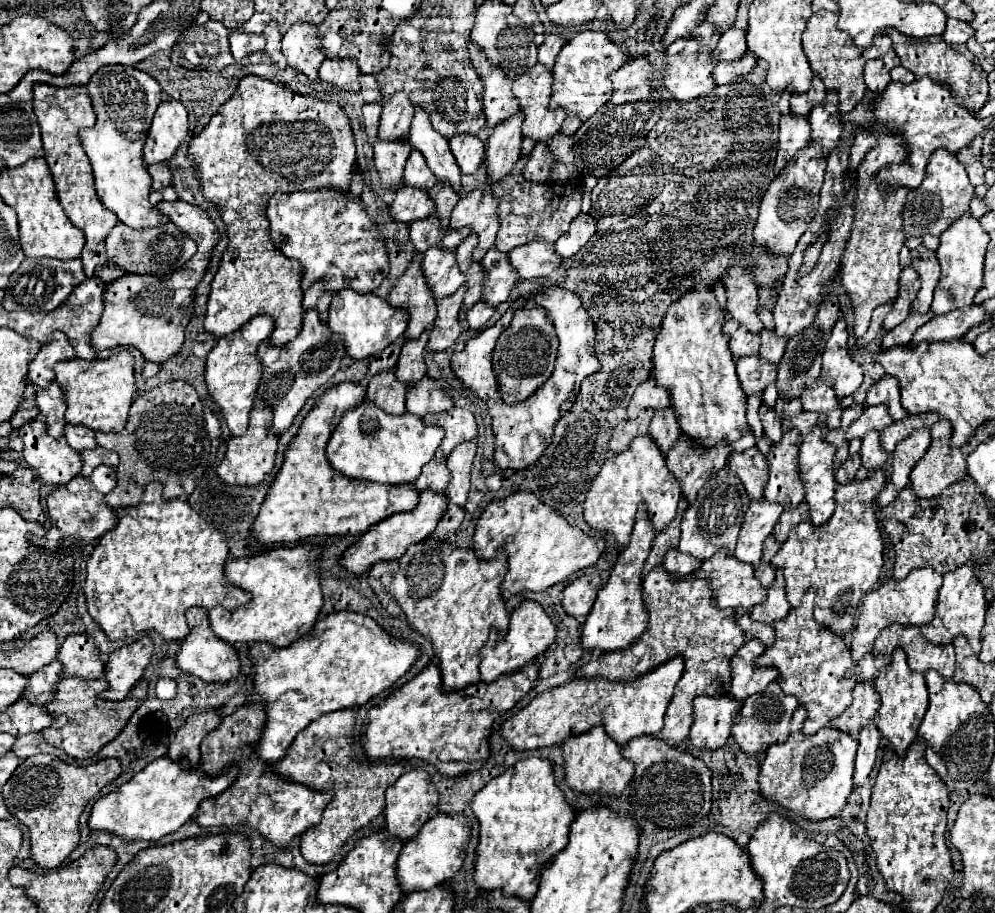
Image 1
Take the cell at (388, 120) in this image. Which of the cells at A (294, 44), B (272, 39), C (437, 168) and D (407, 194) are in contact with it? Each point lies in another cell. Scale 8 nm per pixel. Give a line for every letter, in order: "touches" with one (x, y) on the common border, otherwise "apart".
A: apart
B: apart
C: touches (410, 124)
D: apart

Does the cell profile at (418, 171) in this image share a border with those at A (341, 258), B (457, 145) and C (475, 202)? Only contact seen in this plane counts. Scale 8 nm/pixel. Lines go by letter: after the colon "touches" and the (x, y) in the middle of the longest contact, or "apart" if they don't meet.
A: apart
B: apart
C: apart

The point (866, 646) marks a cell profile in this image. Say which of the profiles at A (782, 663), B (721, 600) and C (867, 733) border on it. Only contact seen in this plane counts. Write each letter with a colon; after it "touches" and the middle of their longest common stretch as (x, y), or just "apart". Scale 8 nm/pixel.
A: touches (850, 652)
B: apart
C: apart

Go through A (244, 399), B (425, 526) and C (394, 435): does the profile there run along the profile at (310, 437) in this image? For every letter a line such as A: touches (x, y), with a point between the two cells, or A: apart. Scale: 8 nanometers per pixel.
A: apart
B: touches (393, 514)
C: touches (349, 477)

